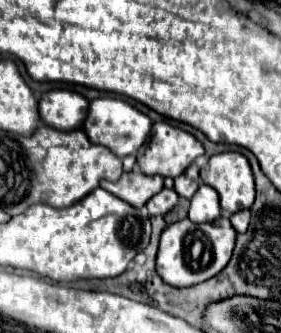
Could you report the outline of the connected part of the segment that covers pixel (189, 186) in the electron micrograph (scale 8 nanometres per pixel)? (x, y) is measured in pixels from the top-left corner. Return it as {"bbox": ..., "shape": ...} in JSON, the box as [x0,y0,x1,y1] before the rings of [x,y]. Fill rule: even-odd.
{"bbox":[174,164,200,198],"shape":[[[192,164],[190,168],[186,168],[186,172],[182,172],[182,176],[174,178],[174,190],[178,192],[178,196],[184,198],[192,198],[194,192],[200,186],[200,176],[198,176],[198,166]]]}

